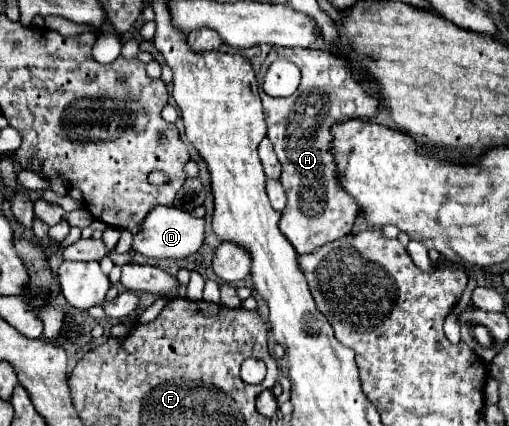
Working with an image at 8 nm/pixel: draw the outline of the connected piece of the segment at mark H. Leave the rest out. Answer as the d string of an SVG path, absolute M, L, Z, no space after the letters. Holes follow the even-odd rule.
M274 46L262 62L256 80L264 104L268 138L274 144L278 160L282 160L280 182L288 196L288 206L280 218L280 230L298 254L308 254L336 238L350 234L360 214L360 206L356 206L356 200L340 186L340 182L336 182L336 160L332 158L330 130L336 122L344 122L350 118L374 118L378 114L380 100L366 92L366 88L358 82L348 62L340 54L332 54L326 50ZM280 56L298 64L302 72L302 82L296 94L288 98L270 98L262 90L262 78L270 62Z

